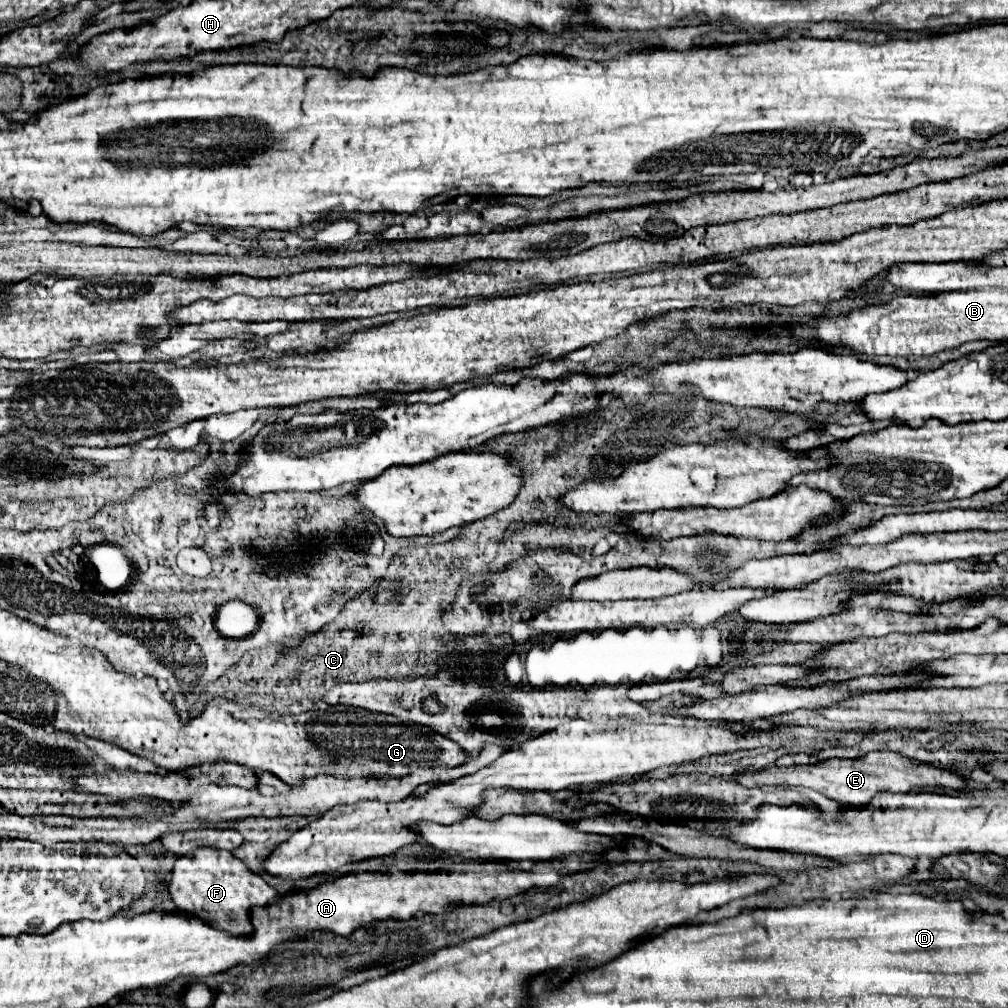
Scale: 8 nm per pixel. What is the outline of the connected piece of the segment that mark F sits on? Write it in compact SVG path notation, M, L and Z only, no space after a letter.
M204 847L194 857L176 857L174 869L170 871L168 891L176 907L184 913L196 913L200 917L218 923L220 929L226 929L234 935L250 933L250 909L254 905L268 905L278 899L274 887L270 887L260 873L254 873L246 863L234 857L230 851Z

